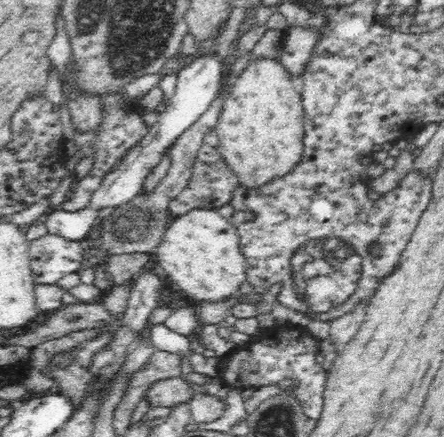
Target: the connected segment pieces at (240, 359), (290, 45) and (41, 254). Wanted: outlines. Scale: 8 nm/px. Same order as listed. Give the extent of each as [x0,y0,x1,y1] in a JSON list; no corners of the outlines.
[[220,324,326,420],[277,27,321,77],[28,233,85,285]]

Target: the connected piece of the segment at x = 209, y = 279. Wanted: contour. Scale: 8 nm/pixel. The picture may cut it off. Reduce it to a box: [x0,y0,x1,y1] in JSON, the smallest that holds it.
[154,207,248,304]

